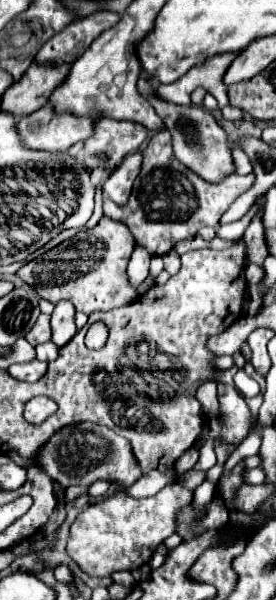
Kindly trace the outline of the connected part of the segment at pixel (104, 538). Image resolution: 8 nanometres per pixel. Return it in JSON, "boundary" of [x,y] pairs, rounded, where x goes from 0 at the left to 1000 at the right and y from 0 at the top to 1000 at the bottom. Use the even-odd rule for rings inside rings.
{"boundary":[[[659,805],[601,808],[558,828],[486,832],[457,822],[326,842],[254,878],[246,925],[326,962],[391,962],[420,952],[478,952],[536,938],[565,912],[638,885],[638,852],[696,835],[703,818]]]}

